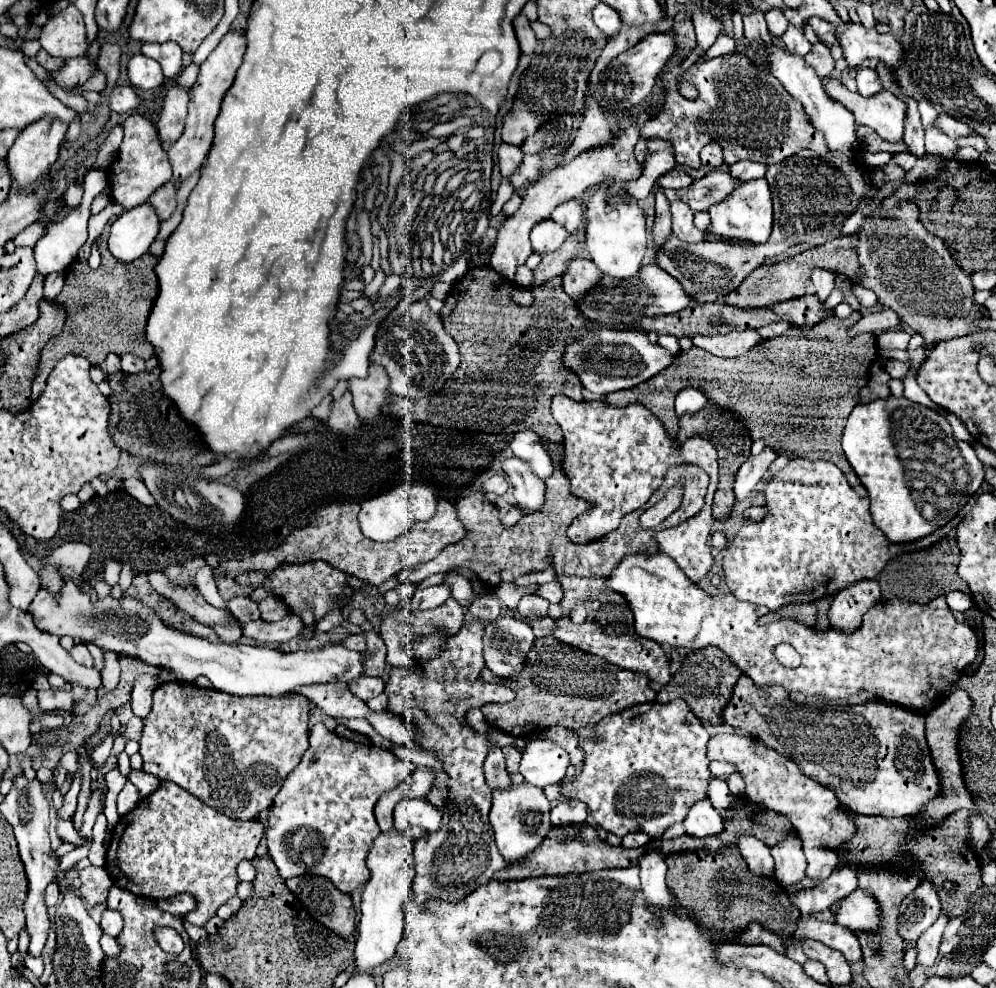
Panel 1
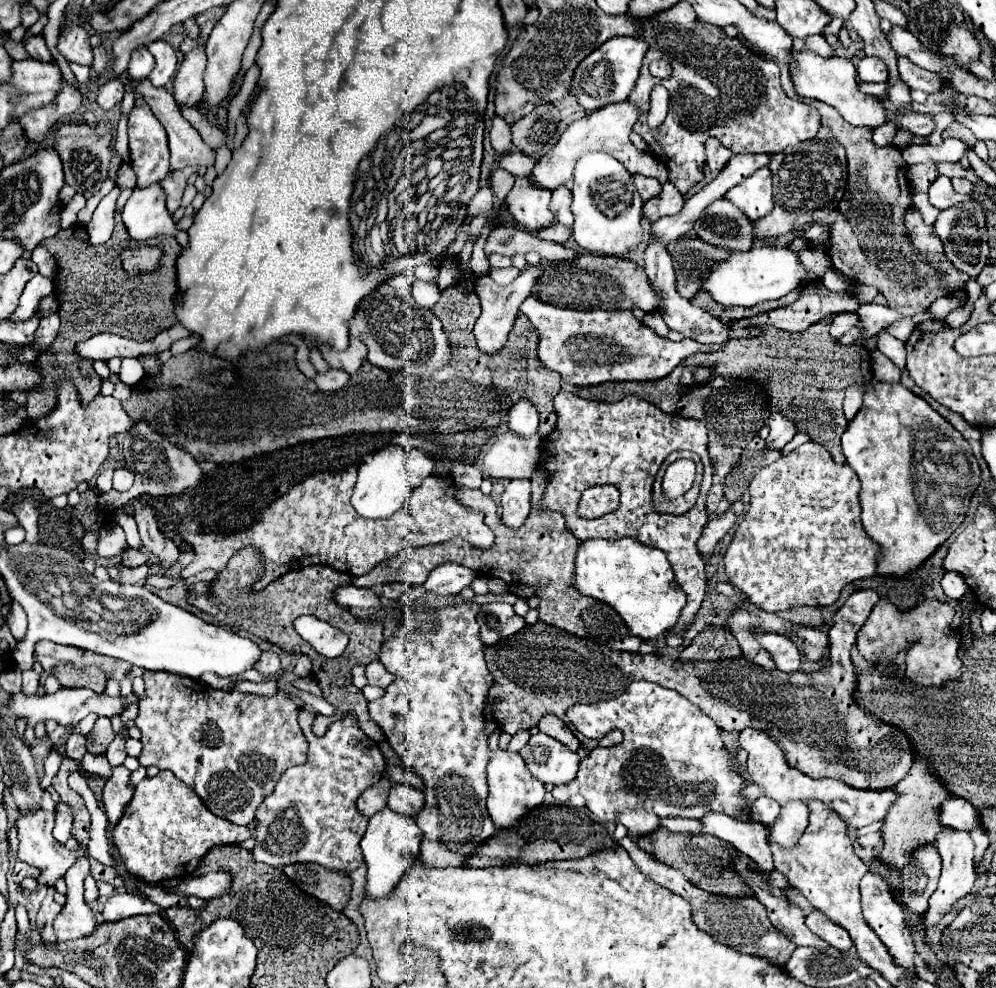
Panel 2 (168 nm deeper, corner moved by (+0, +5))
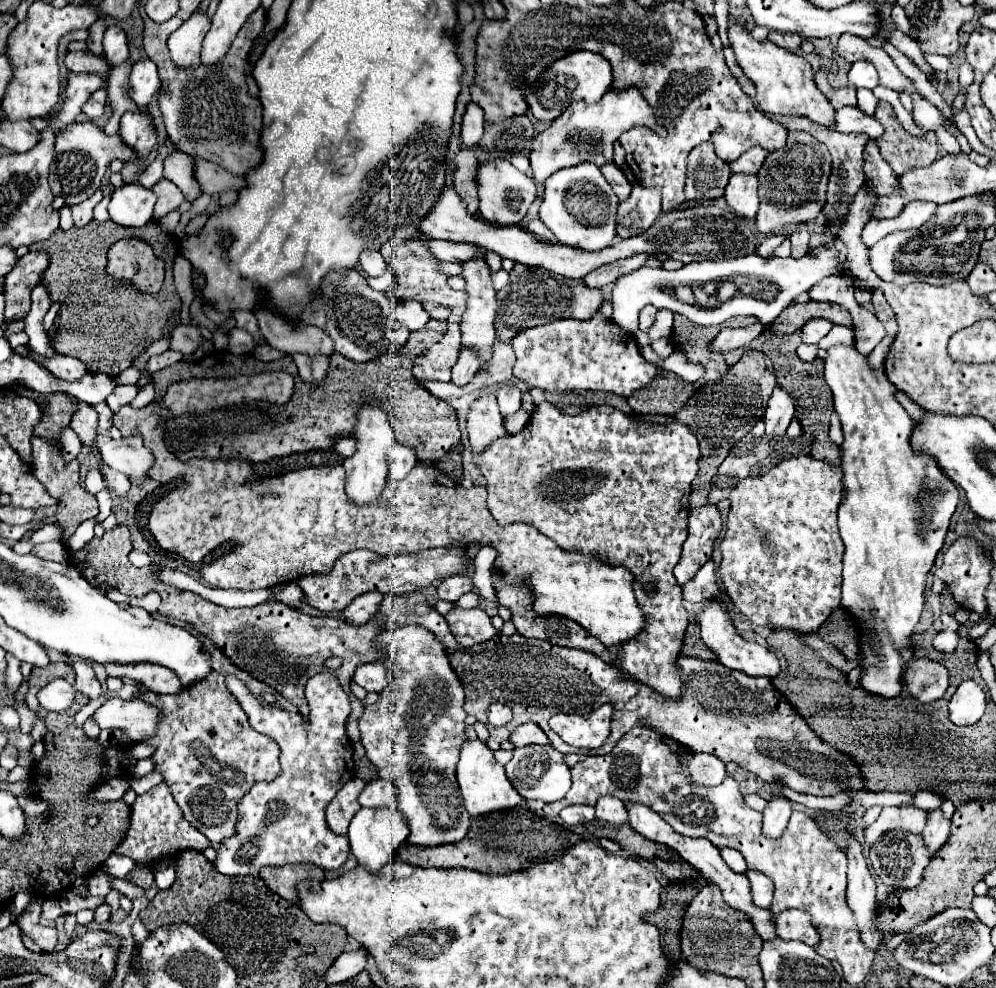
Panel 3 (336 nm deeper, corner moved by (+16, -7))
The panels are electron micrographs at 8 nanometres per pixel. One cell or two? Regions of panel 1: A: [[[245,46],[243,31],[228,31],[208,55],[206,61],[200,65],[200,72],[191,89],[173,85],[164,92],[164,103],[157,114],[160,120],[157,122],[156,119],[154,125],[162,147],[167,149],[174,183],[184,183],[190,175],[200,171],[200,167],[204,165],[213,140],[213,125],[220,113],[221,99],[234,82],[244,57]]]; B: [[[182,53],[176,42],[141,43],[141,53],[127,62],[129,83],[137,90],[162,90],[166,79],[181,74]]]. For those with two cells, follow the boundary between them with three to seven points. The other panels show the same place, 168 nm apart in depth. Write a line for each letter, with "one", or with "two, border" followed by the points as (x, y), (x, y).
A: two, border (188, 90), (187, 113), (183, 130), (167, 149)
B: two, border (141, 53), (154, 59), (167, 78)

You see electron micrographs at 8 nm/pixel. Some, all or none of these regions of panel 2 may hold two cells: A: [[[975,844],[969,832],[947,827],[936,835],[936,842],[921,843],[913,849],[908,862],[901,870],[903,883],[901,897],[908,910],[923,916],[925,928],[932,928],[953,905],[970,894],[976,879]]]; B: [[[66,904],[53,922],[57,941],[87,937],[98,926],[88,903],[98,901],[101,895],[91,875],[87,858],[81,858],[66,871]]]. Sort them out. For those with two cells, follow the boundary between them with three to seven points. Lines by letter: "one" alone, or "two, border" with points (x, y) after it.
A: two, border (935, 842), (941, 859), (941, 867), (936, 887), (929, 897), (924, 916)
B: two, border (90, 875), (83, 881), (82, 894), (86, 904)

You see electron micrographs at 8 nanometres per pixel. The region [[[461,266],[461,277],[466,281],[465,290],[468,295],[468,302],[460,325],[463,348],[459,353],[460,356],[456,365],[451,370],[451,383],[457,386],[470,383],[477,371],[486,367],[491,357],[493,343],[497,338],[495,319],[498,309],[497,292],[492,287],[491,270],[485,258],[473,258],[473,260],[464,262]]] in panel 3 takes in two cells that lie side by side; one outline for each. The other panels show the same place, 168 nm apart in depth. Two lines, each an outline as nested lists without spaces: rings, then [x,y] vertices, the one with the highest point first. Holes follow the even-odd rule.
[[[473,258],[473,260],[464,262],[461,266],[461,277],[466,281],[465,290],[468,295],[467,306],[462,315],[462,323],[460,325],[460,331],[462,332],[461,345],[463,348],[473,348],[477,352],[478,359],[481,360],[481,369],[483,369],[491,357],[493,343],[495,338],[497,338],[495,327],[498,309],[497,292],[492,287],[491,270],[485,258]]]
[[[462,348],[454,368],[451,370],[451,383],[463,386],[472,381],[477,371],[481,369],[481,360],[473,348]]]

